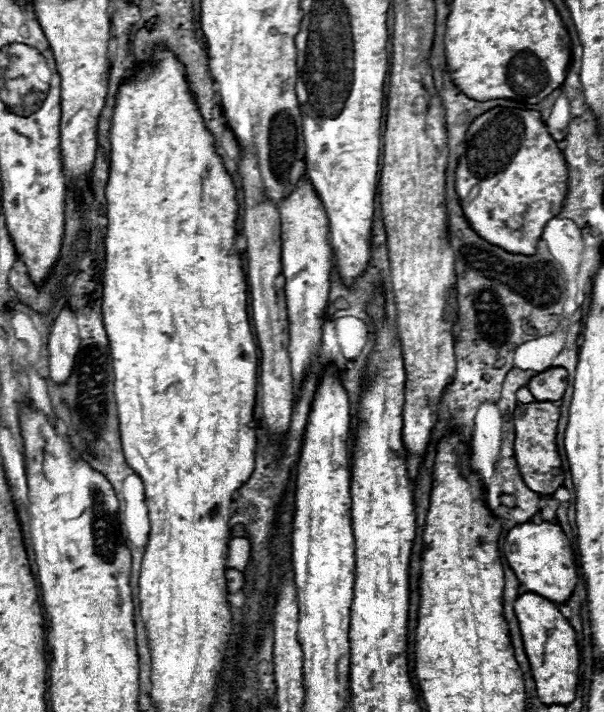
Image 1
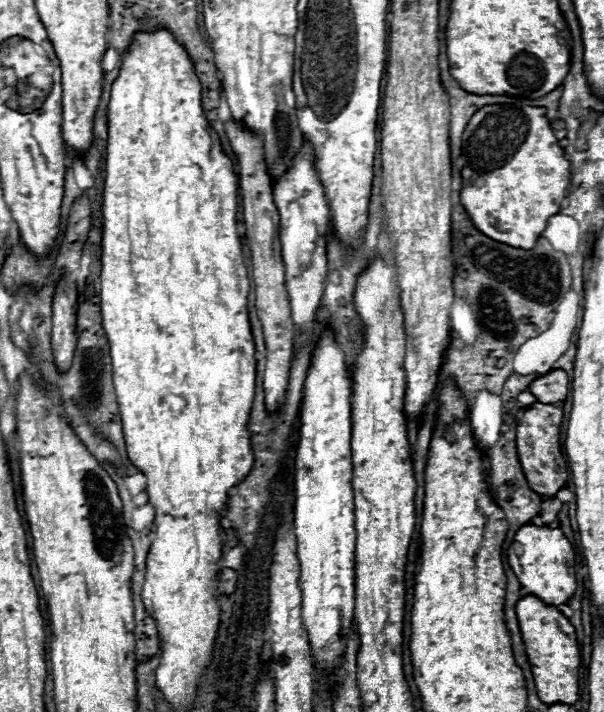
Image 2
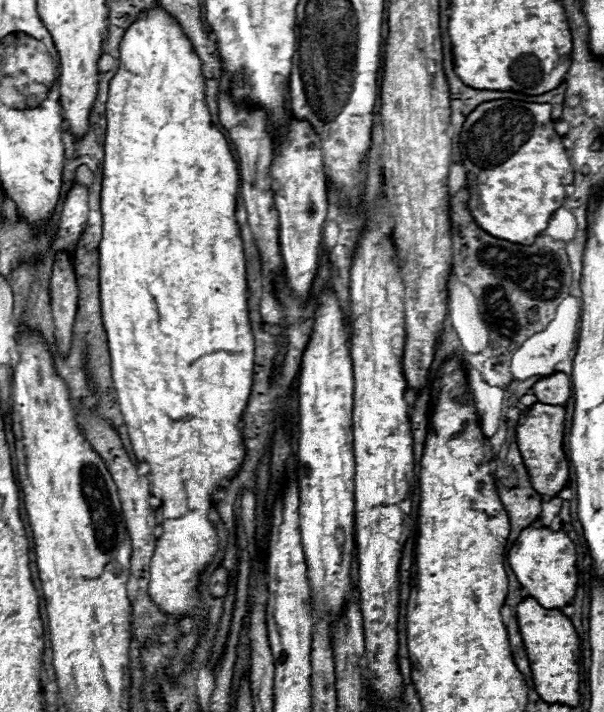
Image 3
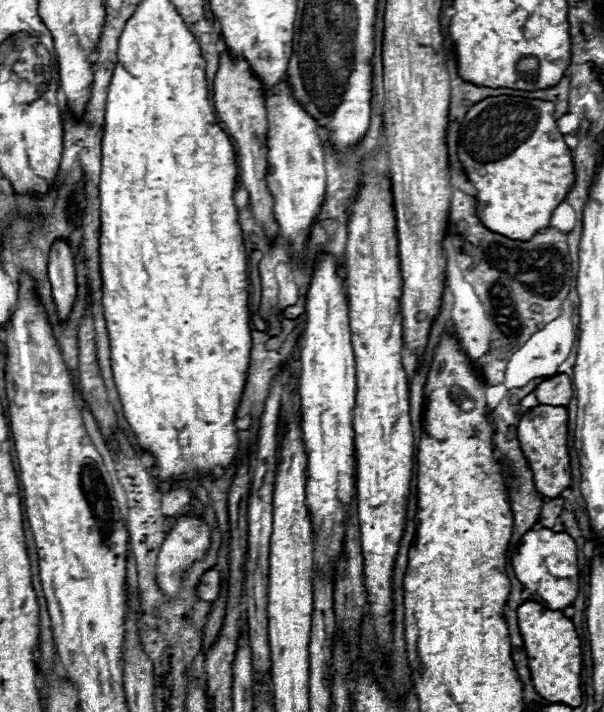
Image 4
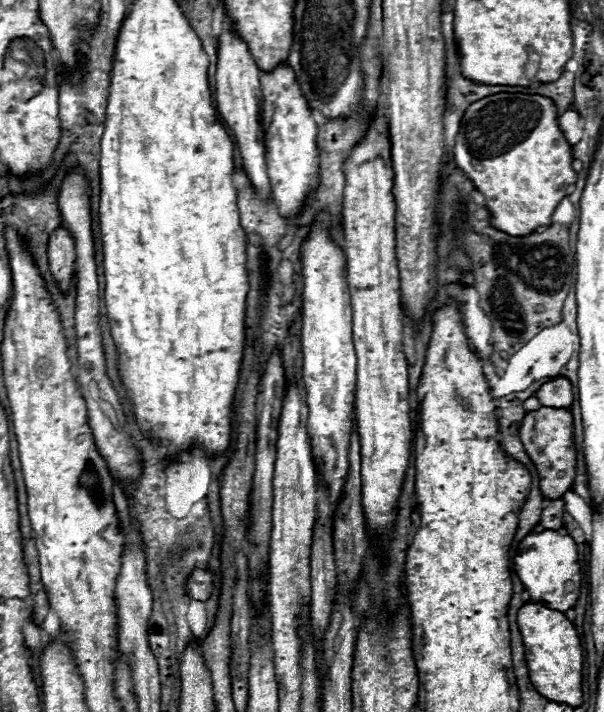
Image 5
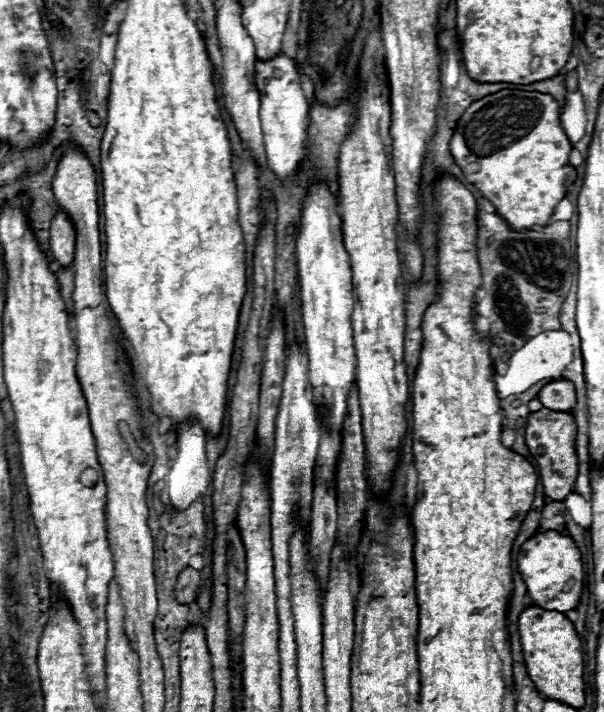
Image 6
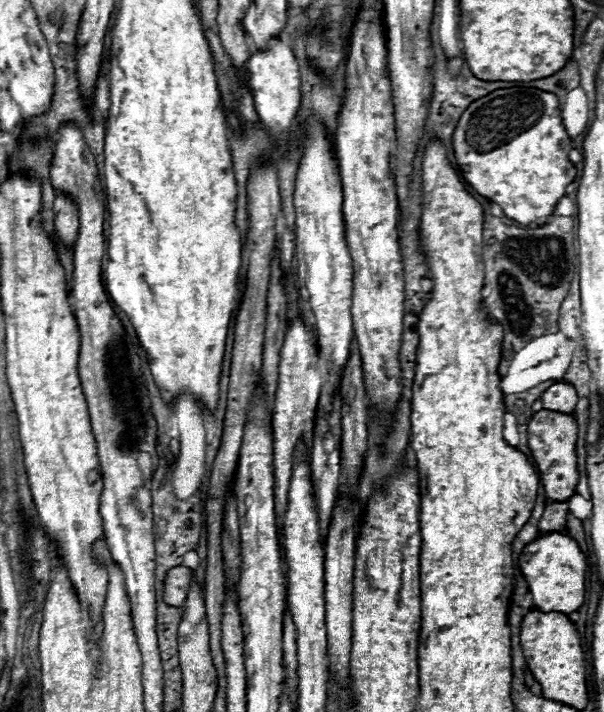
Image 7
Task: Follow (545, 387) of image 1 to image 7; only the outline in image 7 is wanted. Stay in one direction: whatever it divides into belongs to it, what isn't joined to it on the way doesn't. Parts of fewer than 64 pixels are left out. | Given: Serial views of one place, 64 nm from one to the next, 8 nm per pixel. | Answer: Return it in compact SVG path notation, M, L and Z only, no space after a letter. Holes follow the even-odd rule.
M556 382L552 384L544 394L542 394L542 404L546 410L554 410L554 412L564 412L564 414L572 414L574 406L578 402L576 390L572 384L568 382Z

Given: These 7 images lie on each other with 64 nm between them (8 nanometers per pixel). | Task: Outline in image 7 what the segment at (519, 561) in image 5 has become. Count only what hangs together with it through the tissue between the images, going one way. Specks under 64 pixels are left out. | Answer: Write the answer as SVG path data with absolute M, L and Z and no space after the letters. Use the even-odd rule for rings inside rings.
M544 534L534 542L526 544L520 554L520 570L528 582L528 592L532 594L534 606L542 612L562 612L570 614L578 610L584 602L584 570L586 558L570 536L564 534Z

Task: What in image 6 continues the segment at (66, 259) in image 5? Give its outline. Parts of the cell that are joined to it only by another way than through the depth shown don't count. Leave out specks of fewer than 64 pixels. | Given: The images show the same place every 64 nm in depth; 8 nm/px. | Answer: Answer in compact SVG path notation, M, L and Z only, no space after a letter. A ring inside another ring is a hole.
M62 210L50 226L50 256L58 268L70 268L74 262L74 228Z

